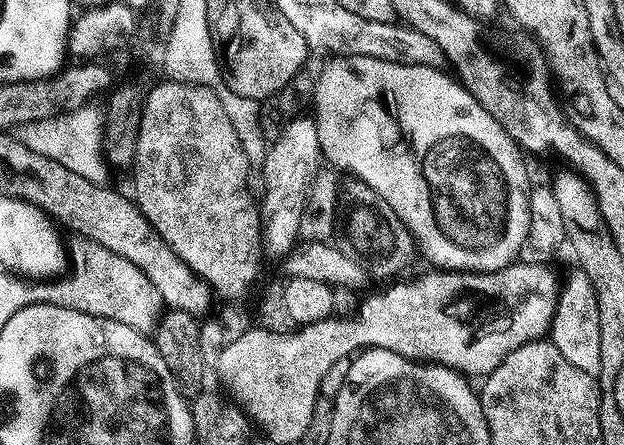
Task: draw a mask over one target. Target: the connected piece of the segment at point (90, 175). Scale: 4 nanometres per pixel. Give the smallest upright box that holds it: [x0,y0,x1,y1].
[17,105,109,183]

